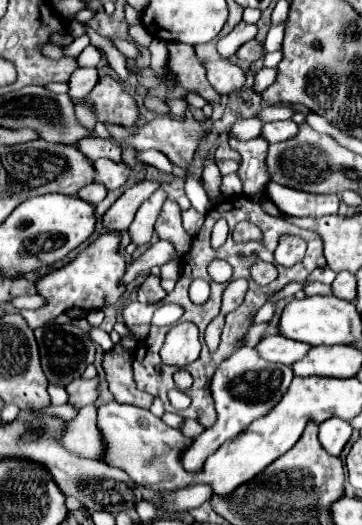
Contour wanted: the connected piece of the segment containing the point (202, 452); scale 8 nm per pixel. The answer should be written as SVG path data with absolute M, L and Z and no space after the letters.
M242 347L234 355L230 355L218 367L210 385L218 411L218 421L214 423L212 429L206 429L200 437L192 441L192 447L188 447L188 451L182 457L184 469L190 473L202 471L202 465L210 453L214 453L224 441L242 433L254 419L264 417L282 399L284 391L288 391L288 383L292 381L292 377L294 377L292 367L262 359L258 351L252 347Z

